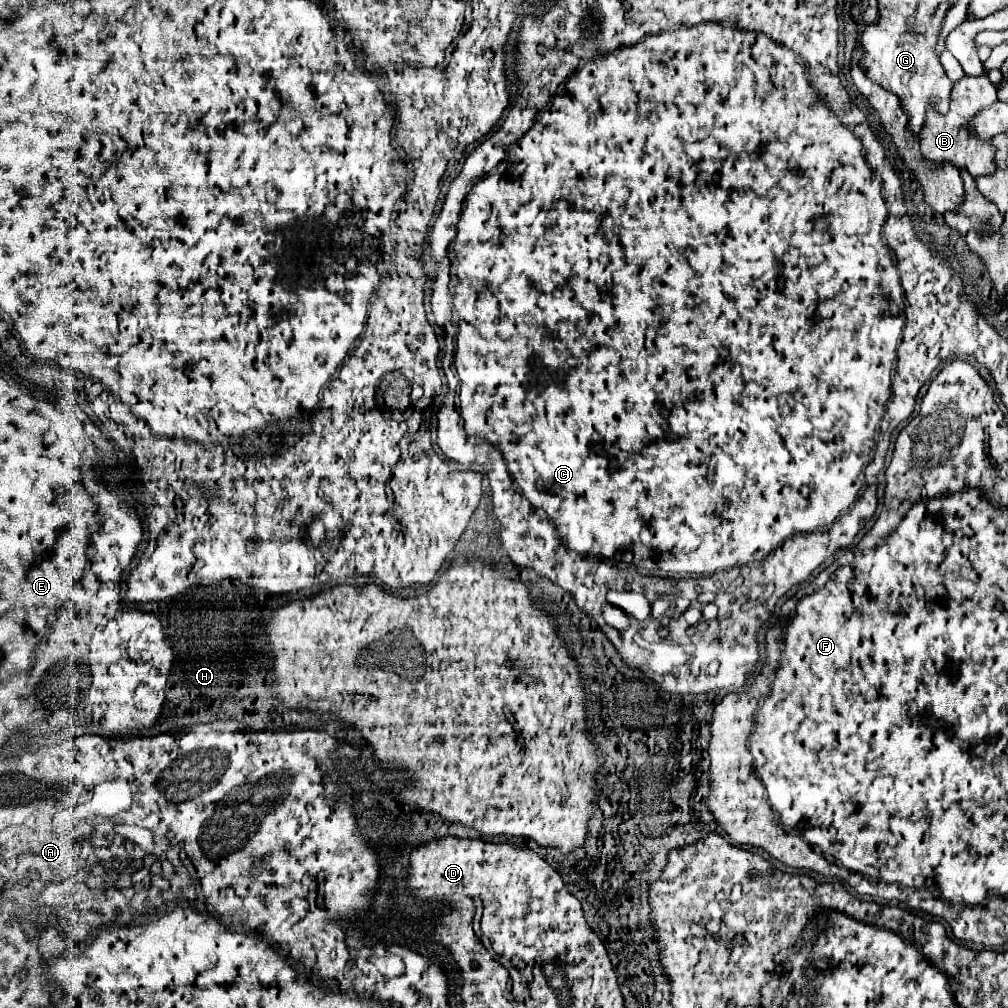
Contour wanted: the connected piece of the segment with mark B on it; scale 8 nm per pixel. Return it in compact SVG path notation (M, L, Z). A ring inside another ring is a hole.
M983 72L981 76L963 76L953 86L951 108L947 114L939 114L933 108L927 110L925 126L921 130L921 152L925 154L925 158L931 162L951 162L959 168L965 166L973 178L993 174L995 148L991 140L979 140L969 132L969 122L993 102L997 102L997 88L987 78L987 72Z

